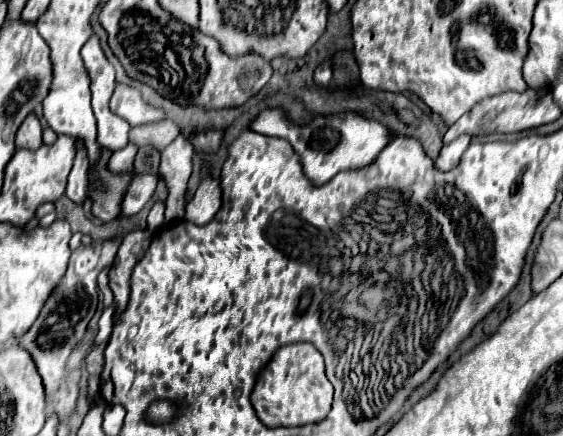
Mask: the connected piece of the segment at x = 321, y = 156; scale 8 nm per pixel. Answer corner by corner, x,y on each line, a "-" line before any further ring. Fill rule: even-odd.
268,108
252,121
250,128
266,136
288,140
295,152
301,156
305,176
315,186
327,184
339,172
359,170
365,168
367,164
373,164
375,156
379,156
385,144
393,138
393,134
385,124
373,118
365,118
357,112
343,116
329,116
329,118
316,117
307,125
297,125
288,119
284,110

